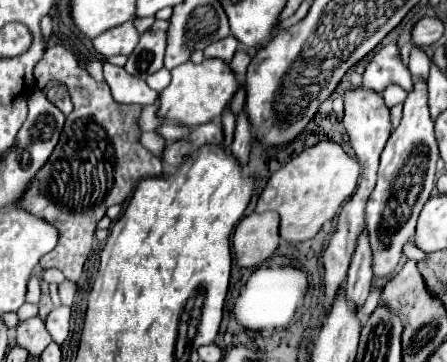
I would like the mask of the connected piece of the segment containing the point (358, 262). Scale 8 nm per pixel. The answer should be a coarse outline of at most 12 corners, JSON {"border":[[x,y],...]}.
{"border":[[361,233],[345,297],[359,311],[371,291],[371,249]]}

